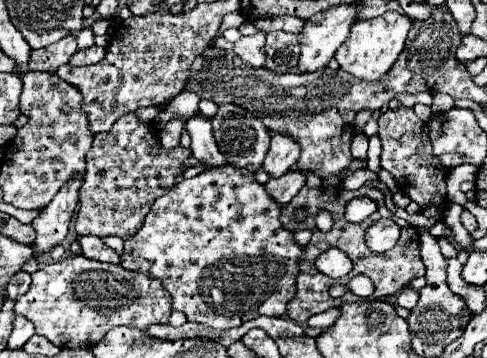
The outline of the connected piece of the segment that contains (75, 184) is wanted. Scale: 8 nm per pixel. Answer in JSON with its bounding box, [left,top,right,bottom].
[31,175,83,257]

